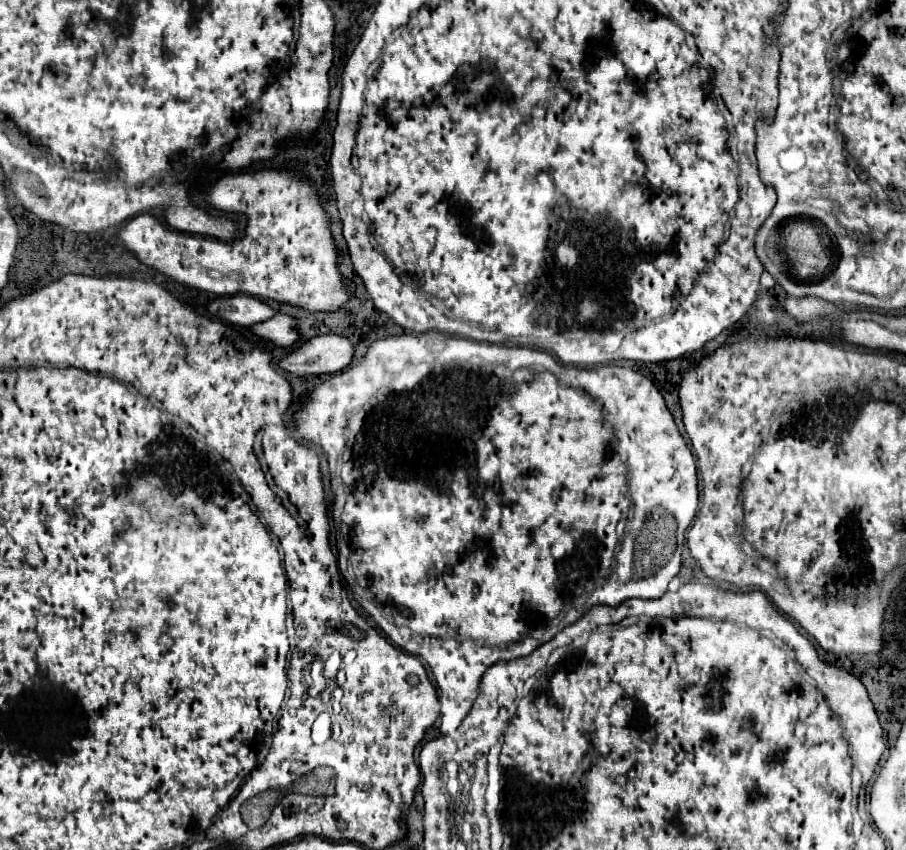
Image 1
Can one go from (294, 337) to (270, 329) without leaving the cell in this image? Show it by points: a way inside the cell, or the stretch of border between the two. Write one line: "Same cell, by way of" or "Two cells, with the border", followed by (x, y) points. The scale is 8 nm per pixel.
Same cell, by way of (279, 330)

